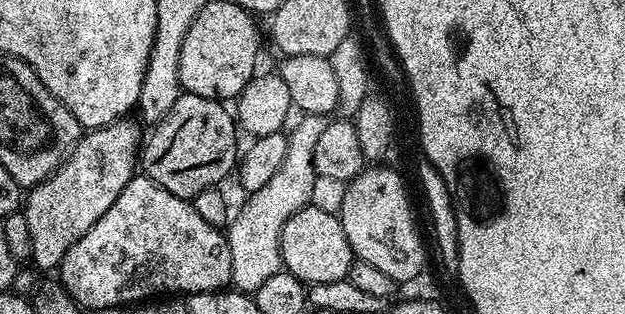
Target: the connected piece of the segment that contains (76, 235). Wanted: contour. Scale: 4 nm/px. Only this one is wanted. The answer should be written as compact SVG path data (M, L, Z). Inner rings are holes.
M123 117L108 126L93 128L85 132L54 174L29 190L24 199L22 212L28 230L31 232L30 261L37 270L59 268L64 253L108 211L109 206L116 201L128 181L134 177L142 143L142 132L140 133L139 128L141 129L141 126L135 120Z

